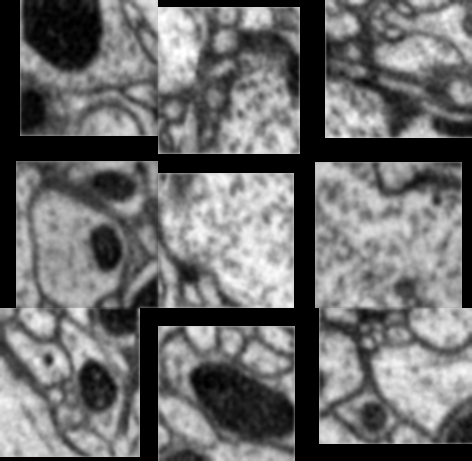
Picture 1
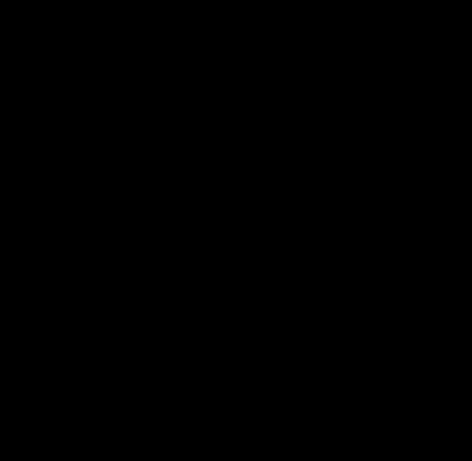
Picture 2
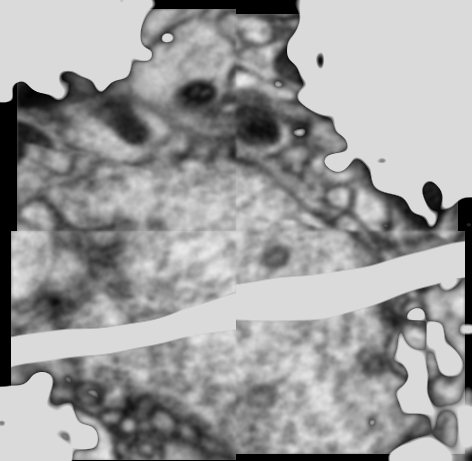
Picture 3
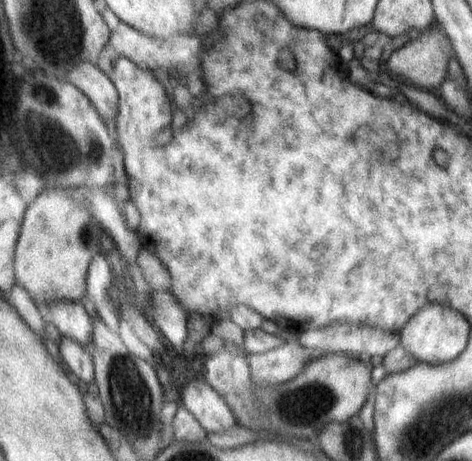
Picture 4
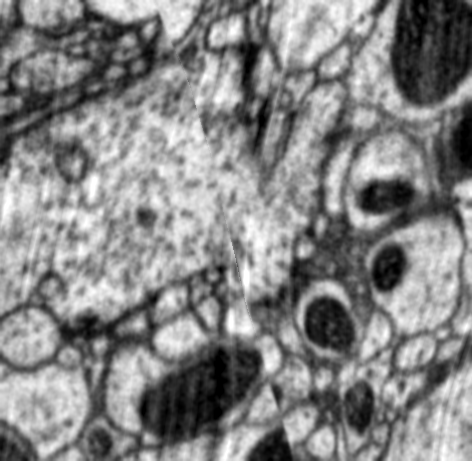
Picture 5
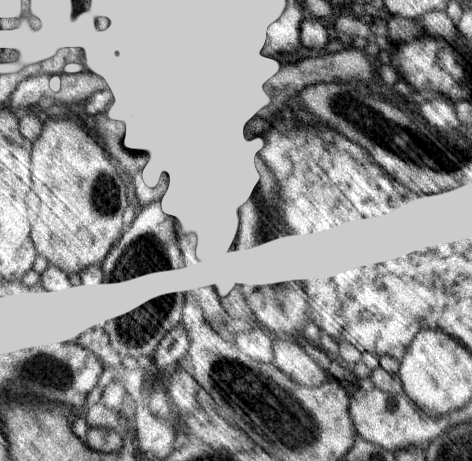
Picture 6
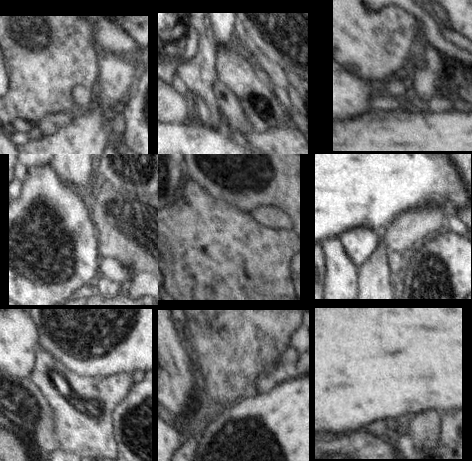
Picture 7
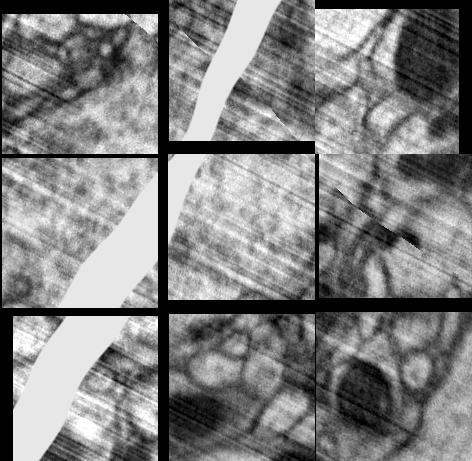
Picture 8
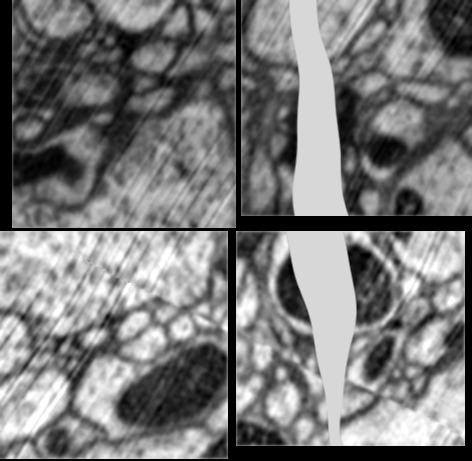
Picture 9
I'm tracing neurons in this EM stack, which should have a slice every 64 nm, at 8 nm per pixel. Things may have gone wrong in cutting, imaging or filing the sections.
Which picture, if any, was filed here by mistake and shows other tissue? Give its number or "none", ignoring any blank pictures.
7

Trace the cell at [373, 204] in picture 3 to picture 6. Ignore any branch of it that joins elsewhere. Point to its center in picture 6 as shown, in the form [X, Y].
[291, 360]

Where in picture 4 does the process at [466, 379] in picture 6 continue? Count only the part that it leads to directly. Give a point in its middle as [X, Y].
[436, 333]

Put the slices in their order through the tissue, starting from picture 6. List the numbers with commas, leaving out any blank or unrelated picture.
6, 9, 1, 5, 3, 8, 4

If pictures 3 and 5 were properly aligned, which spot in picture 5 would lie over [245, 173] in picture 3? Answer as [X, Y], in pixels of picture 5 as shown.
[282, 286]

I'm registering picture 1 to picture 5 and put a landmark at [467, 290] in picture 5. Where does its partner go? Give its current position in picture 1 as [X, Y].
[30, 273]

